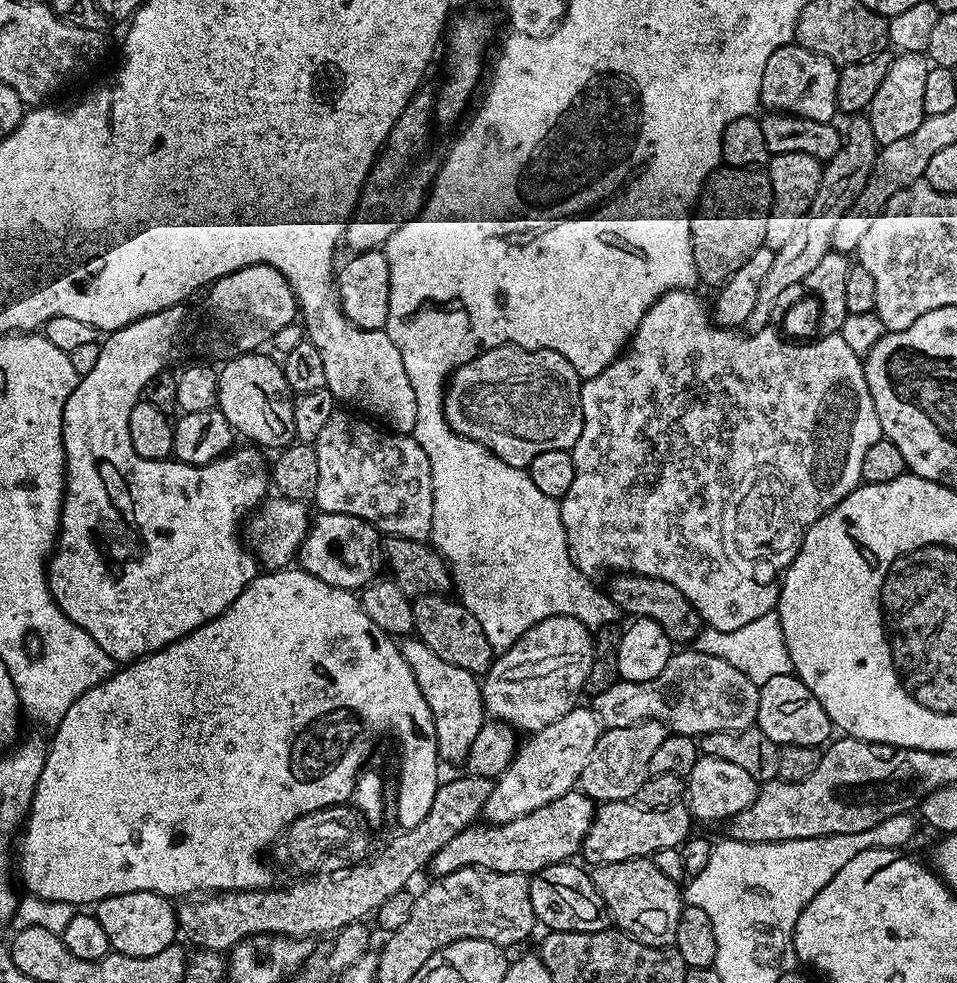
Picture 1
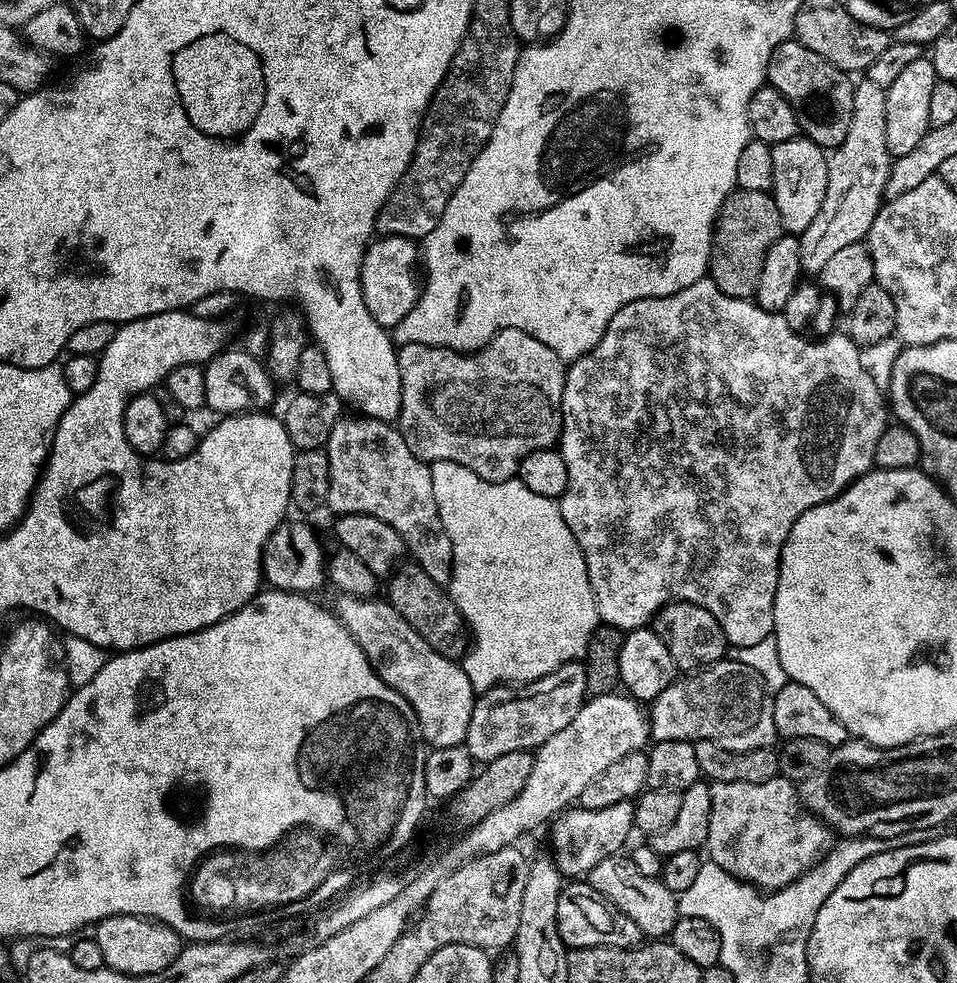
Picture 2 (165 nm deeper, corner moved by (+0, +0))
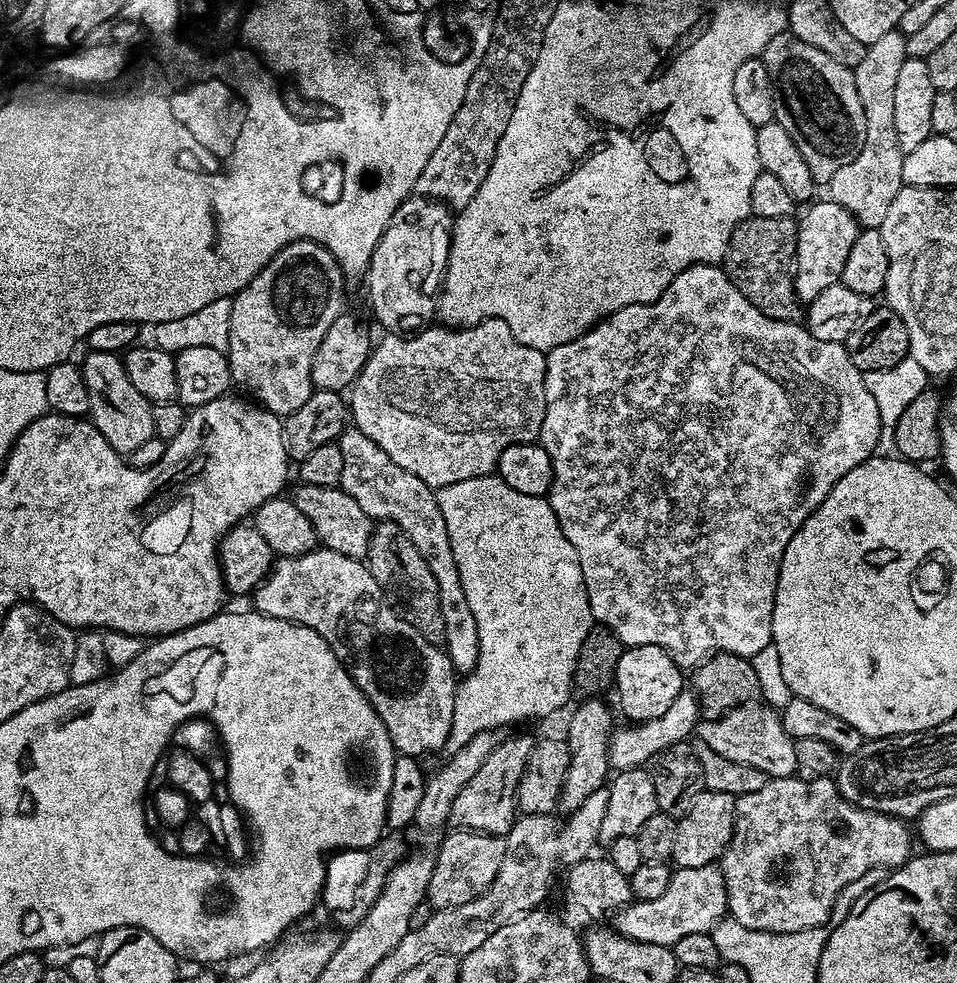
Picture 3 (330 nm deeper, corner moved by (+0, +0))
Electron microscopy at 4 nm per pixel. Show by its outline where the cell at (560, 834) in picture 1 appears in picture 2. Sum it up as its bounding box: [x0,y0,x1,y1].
[551,800,635,878]

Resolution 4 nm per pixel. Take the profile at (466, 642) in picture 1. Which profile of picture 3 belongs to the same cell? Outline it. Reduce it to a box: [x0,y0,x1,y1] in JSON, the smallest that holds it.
[366,522,446,645]

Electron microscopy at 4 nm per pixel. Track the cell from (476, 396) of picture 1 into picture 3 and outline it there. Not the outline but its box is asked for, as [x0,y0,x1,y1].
[350,320,546,490]

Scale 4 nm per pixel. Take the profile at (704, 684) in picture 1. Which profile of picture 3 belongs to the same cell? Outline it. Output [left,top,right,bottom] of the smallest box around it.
[698,702,796,778]

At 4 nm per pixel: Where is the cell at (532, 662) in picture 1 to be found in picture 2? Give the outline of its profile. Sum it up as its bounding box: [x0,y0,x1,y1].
[463,662,587,762]

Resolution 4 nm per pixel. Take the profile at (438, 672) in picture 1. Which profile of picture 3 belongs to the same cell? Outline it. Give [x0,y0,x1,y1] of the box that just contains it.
[254,546,458,758]

